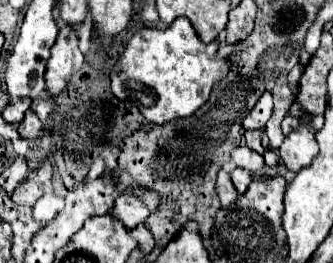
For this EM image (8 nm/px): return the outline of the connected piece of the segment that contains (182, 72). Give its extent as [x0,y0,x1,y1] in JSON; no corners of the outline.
[111,18,233,124]

